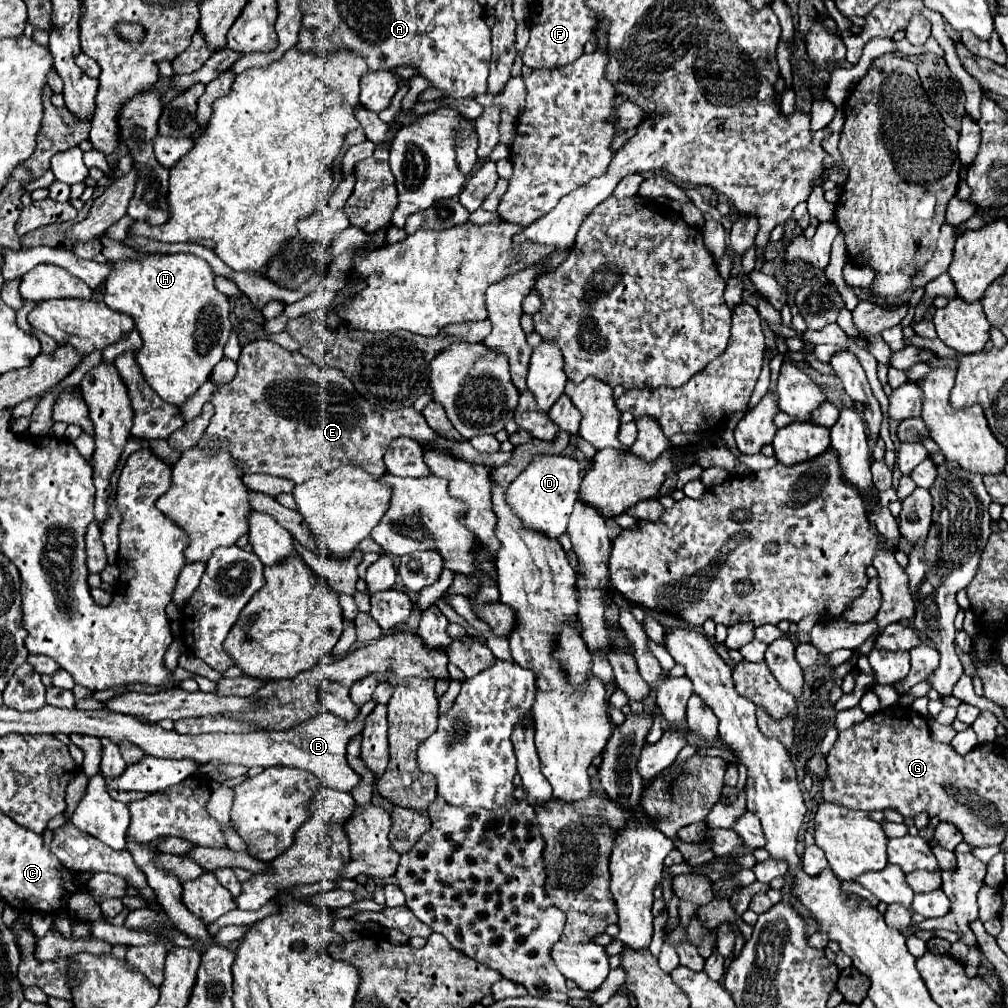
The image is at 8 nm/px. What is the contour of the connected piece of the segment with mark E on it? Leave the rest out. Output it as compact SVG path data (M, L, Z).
M254 340L242 348L234 380L220 386L212 396L212 404L216 414L198 442L198 448L210 446L218 452L228 452L242 474L274 474L294 484L302 484L344 464L360 466L380 478L386 474L382 460L386 448L400 436L412 438L422 446L434 446L444 454L484 468L500 468L512 460L508 452L482 456L474 452L468 440L454 444L442 438L414 408L386 410L386 416L382 416L358 396L354 384L350 384L342 370L318 368L308 356L288 352L272 340Z

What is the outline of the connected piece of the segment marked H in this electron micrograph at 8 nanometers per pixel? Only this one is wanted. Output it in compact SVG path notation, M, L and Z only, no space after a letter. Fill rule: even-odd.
M152 254L140 260L114 262L114 272L106 280L104 302L108 308L128 314L140 332L144 346L136 352L136 362L148 386L174 406L182 406L210 378L214 366L224 358L222 350L230 338L228 296L214 288L214 272L206 260L194 254Z

